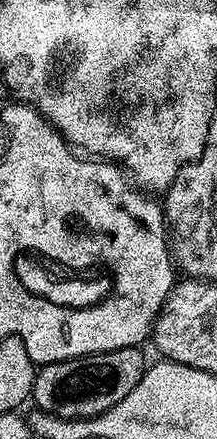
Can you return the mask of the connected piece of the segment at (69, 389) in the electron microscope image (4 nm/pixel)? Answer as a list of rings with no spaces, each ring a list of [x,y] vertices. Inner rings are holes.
[[[139,346],[123,347],[97,355],[81,355],[78,359],[45,363],[37,370],[36,380],[32,382],[31,402],[36,402],[39,410],[63,419],[98,417],[114,409],[114,405],[118,405],[118,401],[122,401],[122,397],[126,397],[134,385],[138,385],[146,370],[144,355],[140,350]]]

